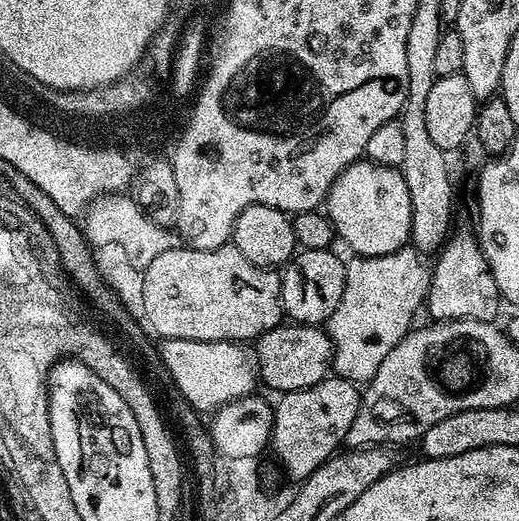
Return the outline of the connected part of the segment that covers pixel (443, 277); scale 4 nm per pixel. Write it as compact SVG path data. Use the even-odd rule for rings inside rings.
M472 228L461 229L452 234L436 256L431 267L427 310L434 322L475 319L476 321L493 321L496 313L503 306L503 298L495 283L495 275L481 250Z

